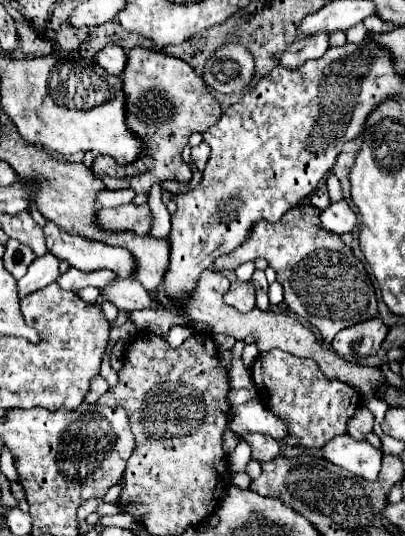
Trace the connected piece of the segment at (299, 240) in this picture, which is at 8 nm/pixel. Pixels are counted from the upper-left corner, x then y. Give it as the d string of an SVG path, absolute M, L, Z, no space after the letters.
M308 203L292 207L278 223L258 221L252 237L232 253L218 257L214 267L218 271L236 269L256 259L268 261L284 287L284 303L288 309L316 327L326 343L330 343L340 329L378 317L374 285L362 261L354 257L352 249L344 245L336 233L320 225L318 211Z

